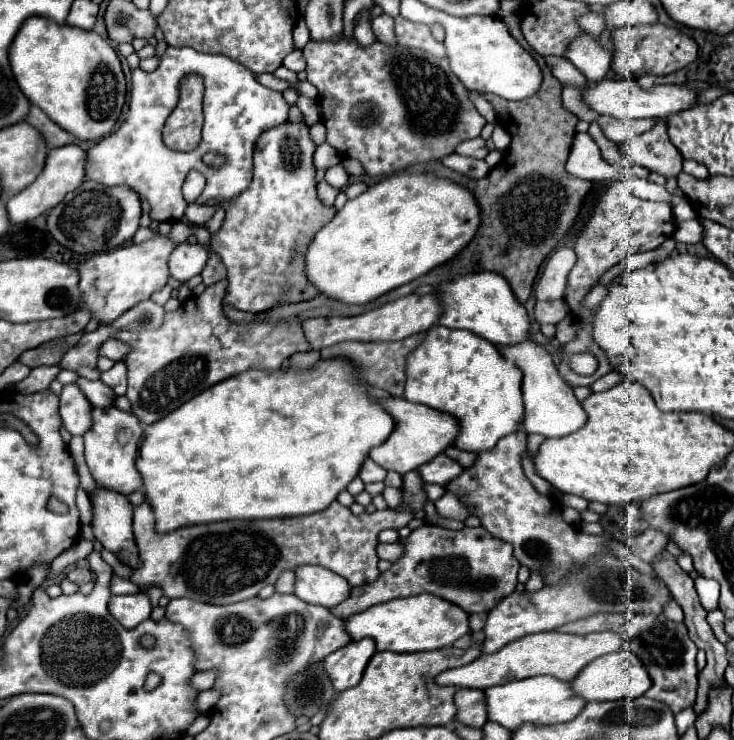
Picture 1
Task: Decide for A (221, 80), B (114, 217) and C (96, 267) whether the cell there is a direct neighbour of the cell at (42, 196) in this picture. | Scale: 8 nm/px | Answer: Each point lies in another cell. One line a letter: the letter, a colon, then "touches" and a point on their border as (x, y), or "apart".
A: touches (84, 165)
B: touches (62, 198)
C: apart

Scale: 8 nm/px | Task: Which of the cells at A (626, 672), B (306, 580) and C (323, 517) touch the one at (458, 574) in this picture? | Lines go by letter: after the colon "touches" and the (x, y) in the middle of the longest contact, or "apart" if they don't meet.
A: apart
B: touches (343, 601)
C: touches (367, 583)

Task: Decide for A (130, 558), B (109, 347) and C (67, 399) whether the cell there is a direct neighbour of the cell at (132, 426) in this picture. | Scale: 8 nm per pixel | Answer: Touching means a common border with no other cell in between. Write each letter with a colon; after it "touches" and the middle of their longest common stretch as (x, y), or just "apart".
A: touches (113, 490)
B: apart
C: touches (92, 422)

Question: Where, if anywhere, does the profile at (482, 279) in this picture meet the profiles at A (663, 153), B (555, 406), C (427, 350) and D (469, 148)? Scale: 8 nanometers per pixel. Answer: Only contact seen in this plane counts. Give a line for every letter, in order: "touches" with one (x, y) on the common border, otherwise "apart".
A: apart
B: touches (515, 344)
C: touches (471, 333)
D: apart

